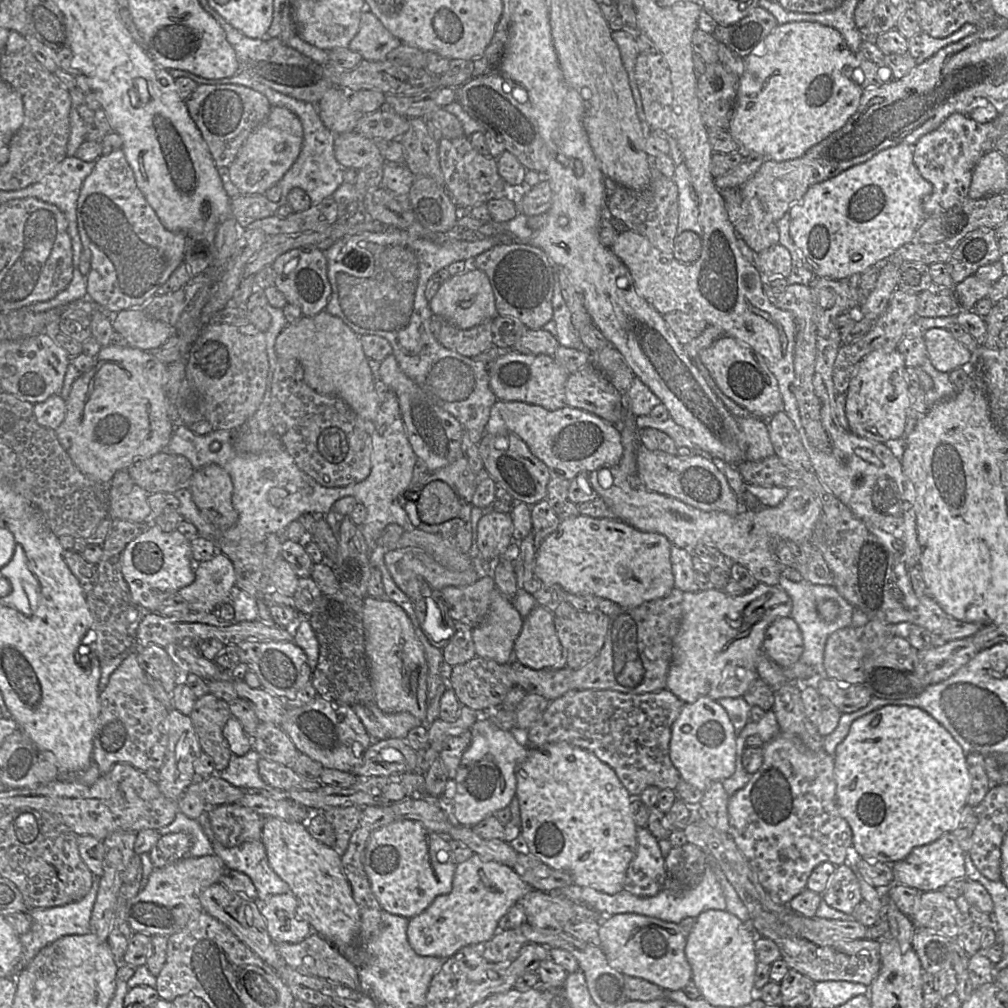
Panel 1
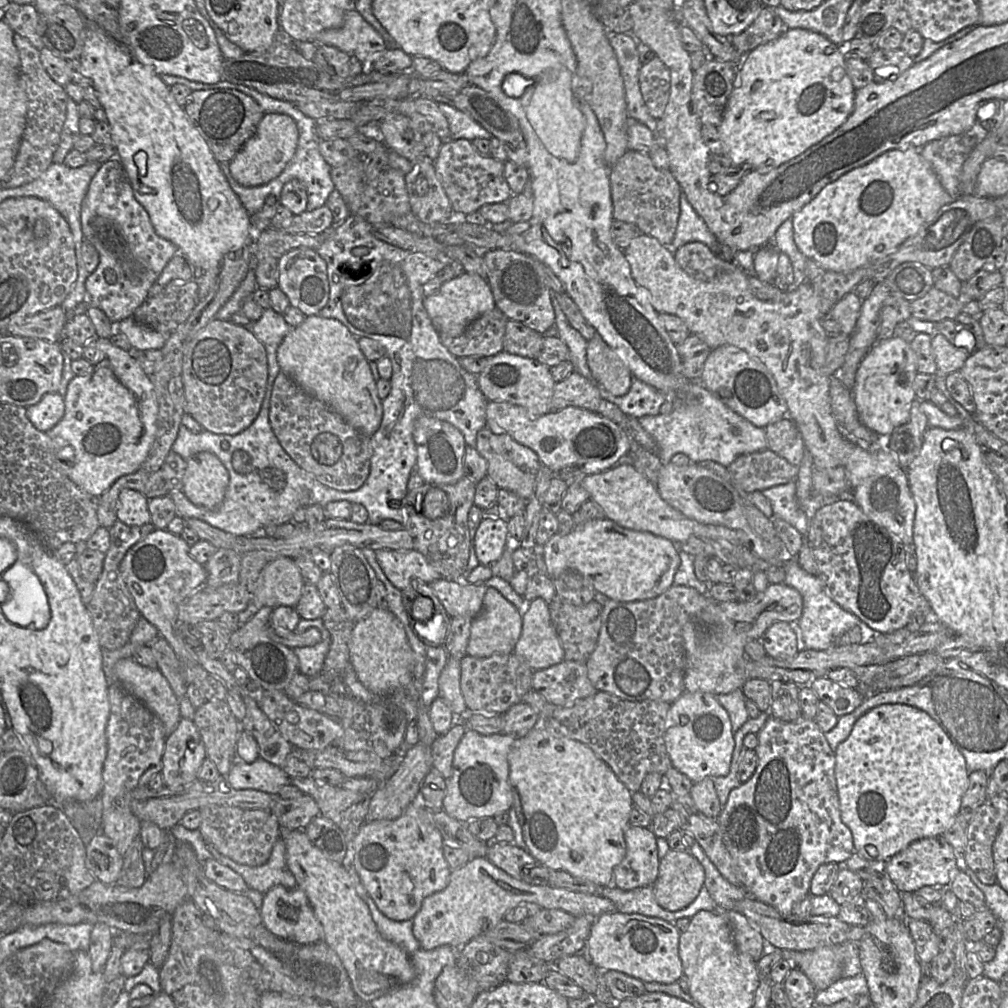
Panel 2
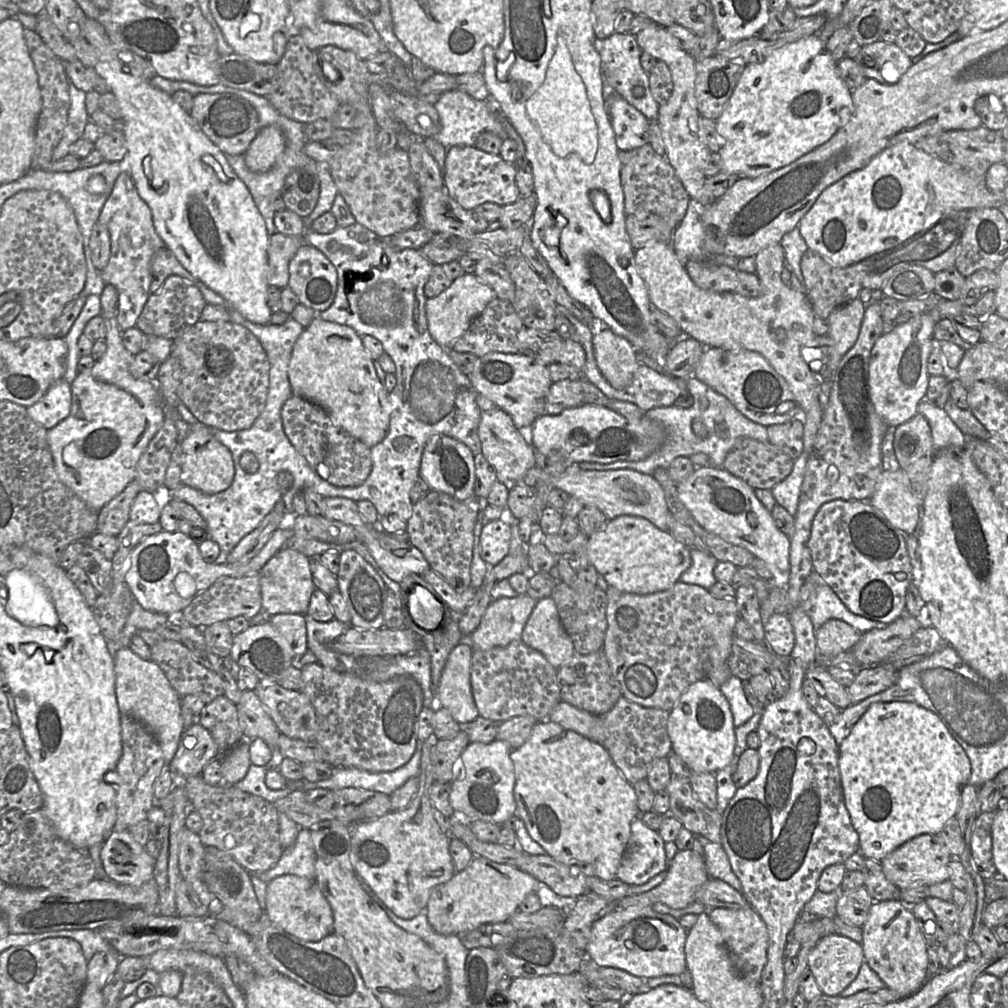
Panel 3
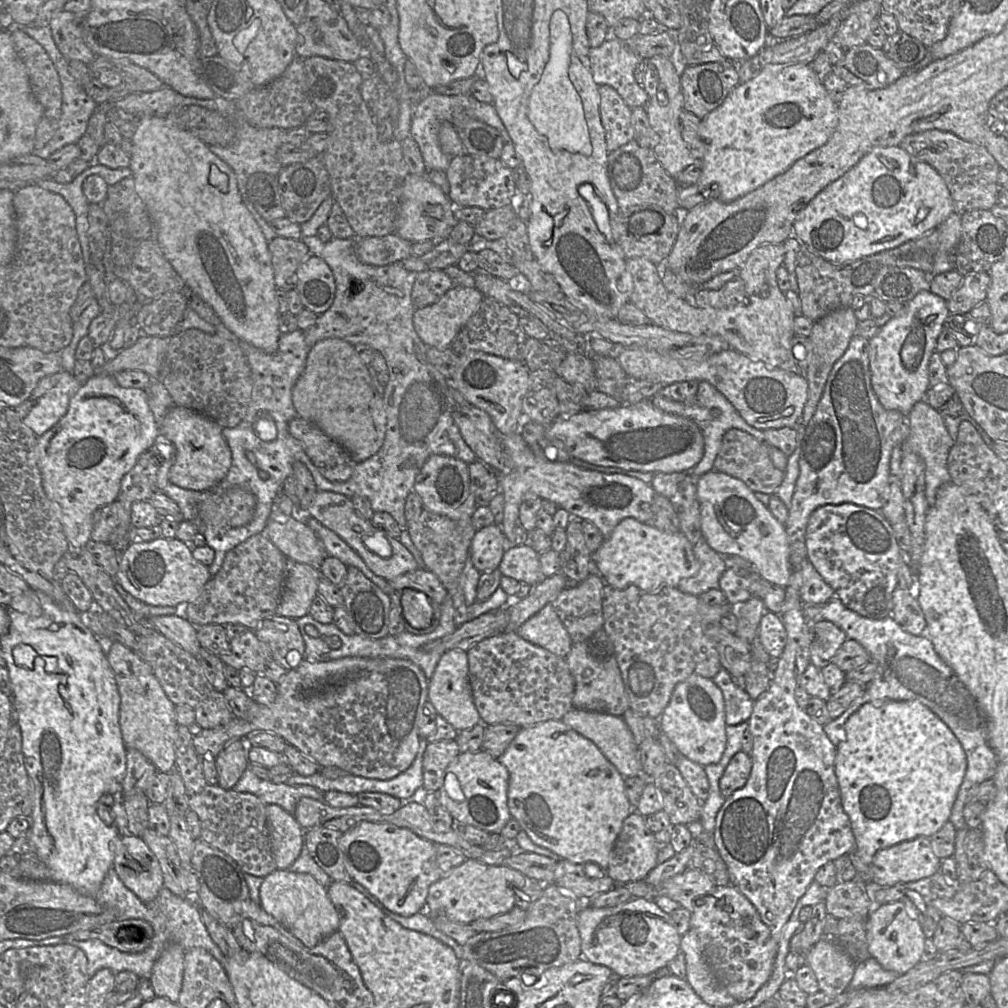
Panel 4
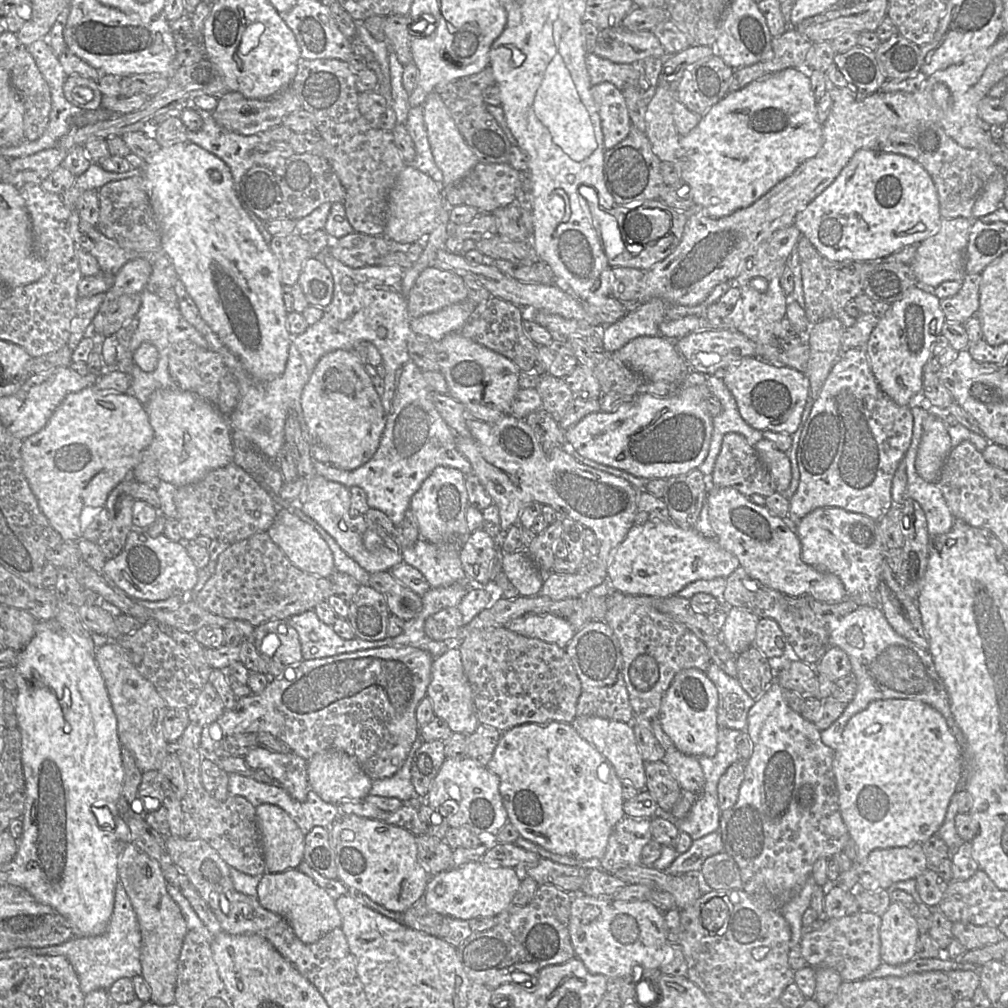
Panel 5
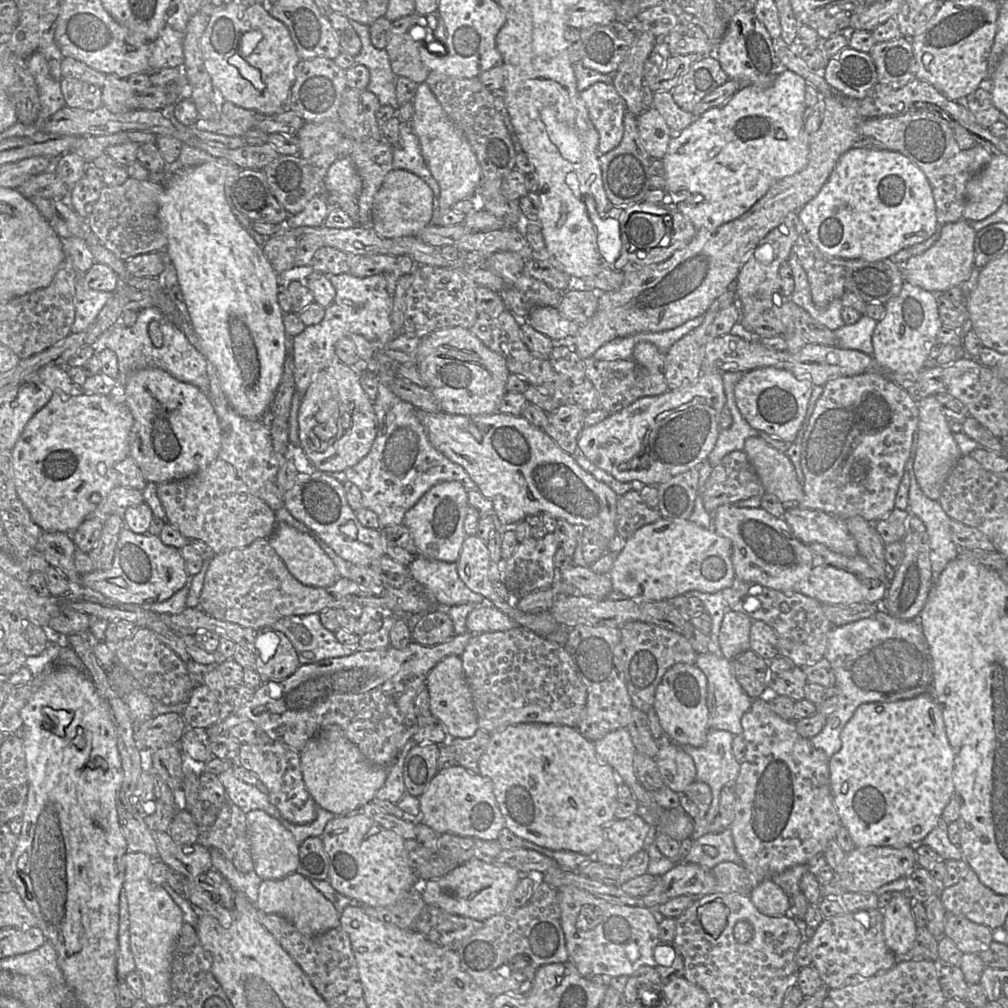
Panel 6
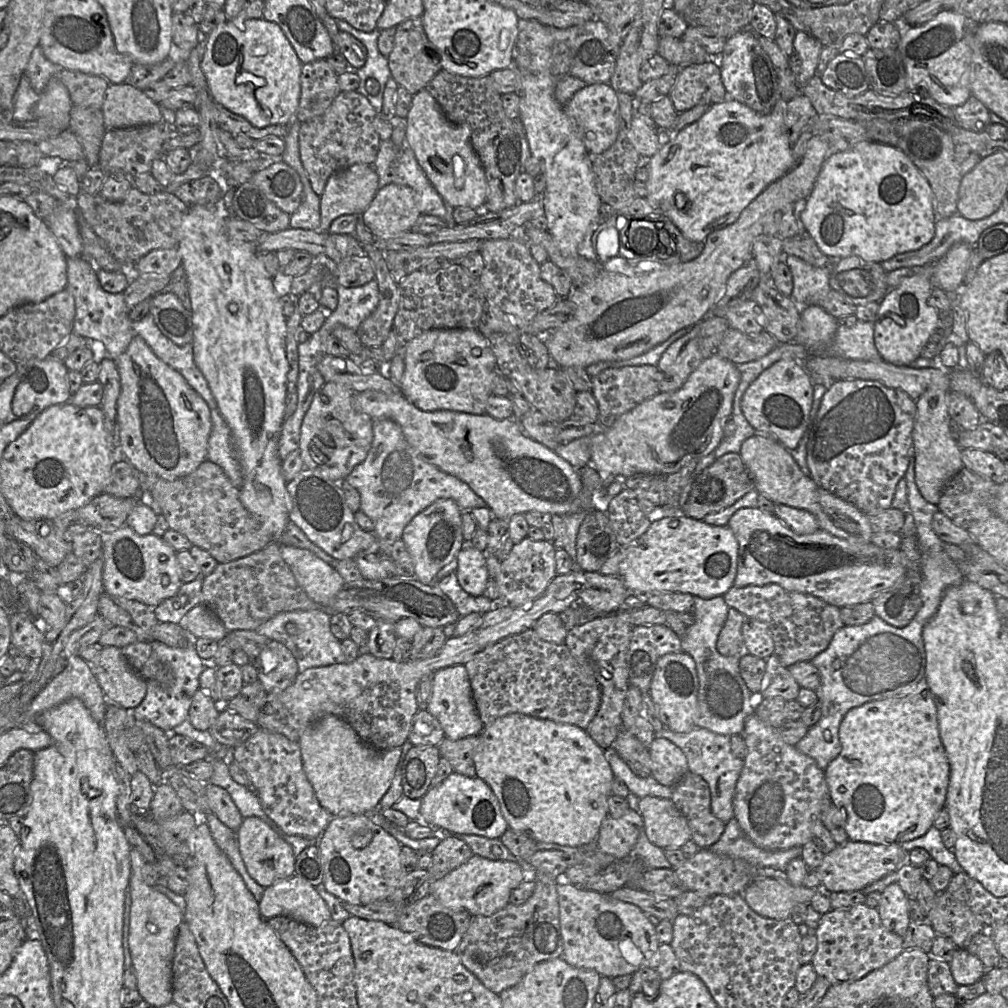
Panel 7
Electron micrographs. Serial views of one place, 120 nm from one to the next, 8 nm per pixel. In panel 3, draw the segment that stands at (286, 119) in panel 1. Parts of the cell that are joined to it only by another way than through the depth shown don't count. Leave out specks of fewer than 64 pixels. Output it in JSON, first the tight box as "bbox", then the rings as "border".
{"bbox":[244,125,285,173],"border":[[[275,125],[263,127],[244,153],[247,168],[255,173],[270,170],[285,149],[285,135]]]}

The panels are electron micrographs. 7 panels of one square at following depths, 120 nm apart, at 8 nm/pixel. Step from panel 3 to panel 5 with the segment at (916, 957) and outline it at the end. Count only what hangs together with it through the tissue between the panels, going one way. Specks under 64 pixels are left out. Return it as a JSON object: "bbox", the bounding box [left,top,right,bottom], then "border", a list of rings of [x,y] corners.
{"bbox":[880,902,920,965],"border":[[[892,902],[881,915],[880,957],[890,965],[907,963],[916,957],[920,933],[914,913],[901,902]]]}

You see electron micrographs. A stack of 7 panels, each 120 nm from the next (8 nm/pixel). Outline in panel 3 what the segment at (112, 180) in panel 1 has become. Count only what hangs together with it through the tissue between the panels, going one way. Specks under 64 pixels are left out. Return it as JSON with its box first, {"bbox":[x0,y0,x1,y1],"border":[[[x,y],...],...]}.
{"bbox":[97,172,165,332],"border":[[[122,172],[116,179],[97,222],[107,229],[110,236],[109,261],[100,275],[106,285],[112,285],[118,291],[116,320],[121,332],[124,332],[135,327],[150,296],[150,261],[165,246],[154,229],[151,210],[140,198],[127,172]]]}

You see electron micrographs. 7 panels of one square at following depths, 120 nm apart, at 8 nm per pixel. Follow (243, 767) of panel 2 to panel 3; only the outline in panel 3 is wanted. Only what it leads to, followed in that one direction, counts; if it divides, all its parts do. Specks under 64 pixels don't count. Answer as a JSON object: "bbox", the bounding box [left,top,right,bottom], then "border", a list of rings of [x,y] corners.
{"bbox":[234,764,297,803],"border":[[[251,764],[243,779],[234,784],[234,786],[244,792],[257,795],[269,803],[288,796],[293,791],[297,791],[295,784],[286,780],[286,786],[280,790],[271,790],[265,785],[265,775],[270,770],[270,765],[256,766]]]}

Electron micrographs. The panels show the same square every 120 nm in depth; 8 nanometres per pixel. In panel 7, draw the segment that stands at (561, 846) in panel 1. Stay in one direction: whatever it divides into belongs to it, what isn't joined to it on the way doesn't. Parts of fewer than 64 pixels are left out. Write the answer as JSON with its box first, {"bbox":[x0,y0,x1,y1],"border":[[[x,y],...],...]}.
{"bbox":[473,713,614,847],"border":[[[520,713],[507,714],[484,726],[479,734],[479,743],[473,755],[476,776],[485,781],[496,796],[508,828],[521,833],[535,842],[555,843],[562,846],[579,847],[597,839],[602,821],[608,816],[608,798],[612,794],[614,774],[605,758],[605,750],[595,743],[586,730],[575,725],[550,719],[540,719]]]}

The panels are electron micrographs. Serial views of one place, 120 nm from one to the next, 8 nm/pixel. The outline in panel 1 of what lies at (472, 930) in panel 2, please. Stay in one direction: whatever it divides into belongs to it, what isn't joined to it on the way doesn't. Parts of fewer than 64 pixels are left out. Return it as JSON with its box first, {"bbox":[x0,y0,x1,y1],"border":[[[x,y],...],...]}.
{"bbox":[407,853,532,959],"border":[[[474,853],[468,860],[457,864],[451,892],[437,896],[421,914],[409,919],[407,928],[409,944],[420,956],[447,959],[464,946],[488,941],[498,931],[501,917],[532,889],[511,867],[492,860],[485,860]]]}

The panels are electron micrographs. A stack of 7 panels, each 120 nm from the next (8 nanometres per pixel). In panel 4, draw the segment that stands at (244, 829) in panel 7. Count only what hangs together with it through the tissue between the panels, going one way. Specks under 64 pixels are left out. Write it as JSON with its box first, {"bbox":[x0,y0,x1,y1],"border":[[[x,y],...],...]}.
{"bbox":[266,804,305,870],"border":[[[276,804],[266,805],[266,819],[277,869],[288,870],[305,844],[305,831],[293,815]]]}

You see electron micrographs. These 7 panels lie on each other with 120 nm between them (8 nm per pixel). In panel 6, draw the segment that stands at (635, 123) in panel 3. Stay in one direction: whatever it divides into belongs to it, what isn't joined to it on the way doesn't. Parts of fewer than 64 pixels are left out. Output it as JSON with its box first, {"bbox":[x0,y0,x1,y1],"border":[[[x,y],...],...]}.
{"bbox":[580,81,626,154],"border":[[[598,81],[580,92],[584,101],[590,120],[599,133],[598,151],[604,154],[617,147],[624,134],[624,115],[626,110],[625,101],[617,92],[612,83]]]}

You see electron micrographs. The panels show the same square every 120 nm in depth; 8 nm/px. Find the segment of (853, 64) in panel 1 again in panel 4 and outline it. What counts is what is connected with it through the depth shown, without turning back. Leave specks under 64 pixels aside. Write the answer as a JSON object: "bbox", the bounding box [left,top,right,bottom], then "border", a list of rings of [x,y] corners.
{"bbox":[698,63,838,202],"border":[[[811,63],[768,64],[754,78],[739,83],[721,105],[701,119],[698,135],[704,144],[700,185],[717,183],[717,198],[732,202],[784,173],[798,159],[824,145],[838,125],[838,104],[829,96]]]}

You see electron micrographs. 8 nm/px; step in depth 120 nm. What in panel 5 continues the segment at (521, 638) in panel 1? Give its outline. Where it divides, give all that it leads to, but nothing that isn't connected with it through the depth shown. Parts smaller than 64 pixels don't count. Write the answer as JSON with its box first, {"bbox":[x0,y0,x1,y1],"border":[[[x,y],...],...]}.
{"bbox":[506,615,576,649],"border":[[[534,615],[515,619],[506,628],[520,635],[537,638],[565,649],[576,631],[565,618],[554,615]]]}

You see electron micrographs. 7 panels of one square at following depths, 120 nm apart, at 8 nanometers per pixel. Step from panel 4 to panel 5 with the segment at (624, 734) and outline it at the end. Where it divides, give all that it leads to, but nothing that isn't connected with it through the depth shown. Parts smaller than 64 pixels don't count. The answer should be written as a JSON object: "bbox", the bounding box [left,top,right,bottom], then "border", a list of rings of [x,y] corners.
{"bbox":[571,716,646,792],"border":[[[576,716],[571,726],[611,763],[622,782],[630,782],[639,792],[646,790],[645,761],[637,747],[631,723],[595,716]]]}

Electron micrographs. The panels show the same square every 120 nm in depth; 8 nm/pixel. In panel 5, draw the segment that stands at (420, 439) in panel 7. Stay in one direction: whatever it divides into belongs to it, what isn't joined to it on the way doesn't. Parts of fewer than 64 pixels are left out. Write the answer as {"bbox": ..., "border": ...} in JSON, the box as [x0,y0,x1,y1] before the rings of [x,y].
{"bbox":[456,414,639,569],"border":[[[511,414],[503,416],[494,423],[468,417],[467,426],[471,436],[457,436],[456,446],[469,460],[473,473],[497,505],[502,535],[518,522],[522,510],[528,504],[538,502],[541,505],[549,505],[560,514],[560,517],[569,517],[594,532],[599,542],[599,552],[593,557],[600,566],[608,569],[616,549],[634,525],[639,490],[623,478],[580,463],[563,448],[544,451],[537,435],[525,420]]]}

